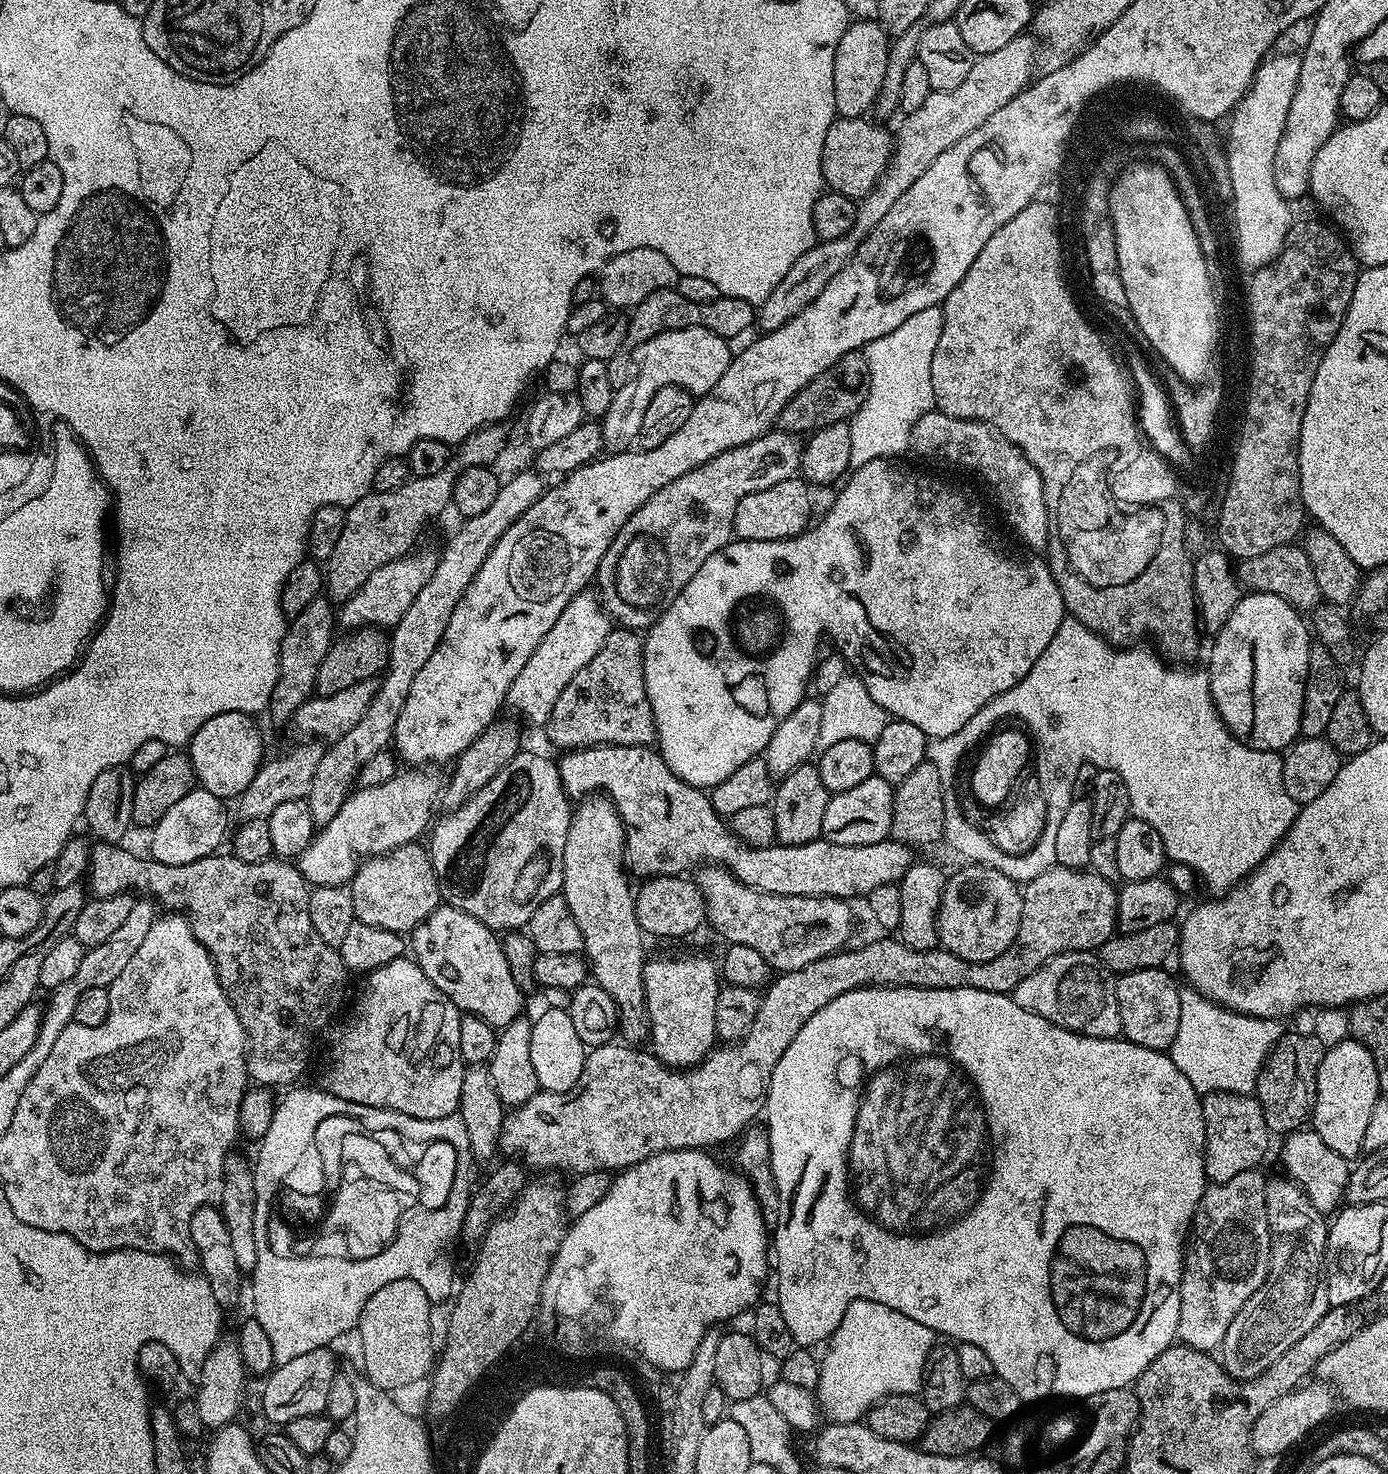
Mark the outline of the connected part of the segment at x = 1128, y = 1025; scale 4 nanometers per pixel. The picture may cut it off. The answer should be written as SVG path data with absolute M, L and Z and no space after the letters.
M1167 967L1151 968L1150 970L1122 972L1115 977L1118 1010L1122 1014L1120 1031L1123 1039L1128 1040L1131 1044L1146 1046L1146 1050L1168 1052L1174 1042L1174 1034L1178 1034L1178 1018L1182 1018L1181 989L1176 988L1176 984L1172 981L1172 976L1168 971Z

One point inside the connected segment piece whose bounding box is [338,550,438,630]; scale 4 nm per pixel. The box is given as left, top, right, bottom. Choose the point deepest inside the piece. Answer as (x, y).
(380, 602)

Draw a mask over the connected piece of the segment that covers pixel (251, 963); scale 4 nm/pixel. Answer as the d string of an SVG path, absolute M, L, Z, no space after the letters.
M103 842L91 845L86 873L87 891L97 900L123 892L136 893L151 898L161 909L176 914L186 913L194 934L212 956L220 984L232 999L244 1033L248 1036L249 1077L257 1085L272 1090L295 1085L299 1081L296 1079L308 1068L316 1035L339 1014L350 979L339 951L322 942L322 938L318 938L318 930L314 930L314 922L310 922L310 885L300 873L299 867L284 858L273 858L266 862L242 862L231 854L213 854L198 858L198 862L170 866L147 855L135 856L120 847L124 846Z

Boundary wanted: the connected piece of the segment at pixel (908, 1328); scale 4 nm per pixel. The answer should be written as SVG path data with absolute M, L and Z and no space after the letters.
M852 1300L850 1306L846 1306L846 1314L842 1314L842 1322L838 1322L838 1330L834 1330L834 1334L826 1341L824 1356L822 1352L820 1377L814 1395L823 1415L833 1424L855 1424L863 1421L868 1411L887 1396L919 1393L924 1380L926 1358L933 1347L934 1334L922 1326L922 1322L914 1322L914 1318L906 1318L906 1314L890 1310L890 1306L882 1306L882 1302Z

